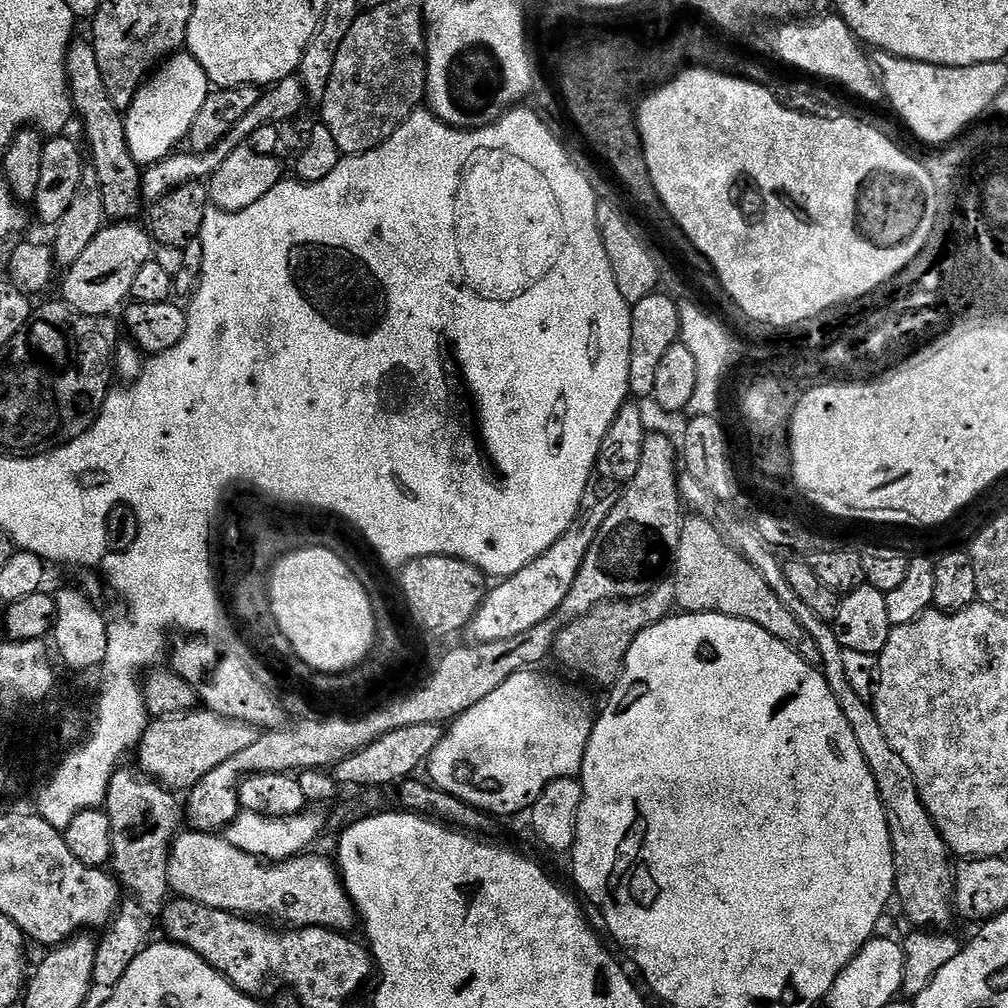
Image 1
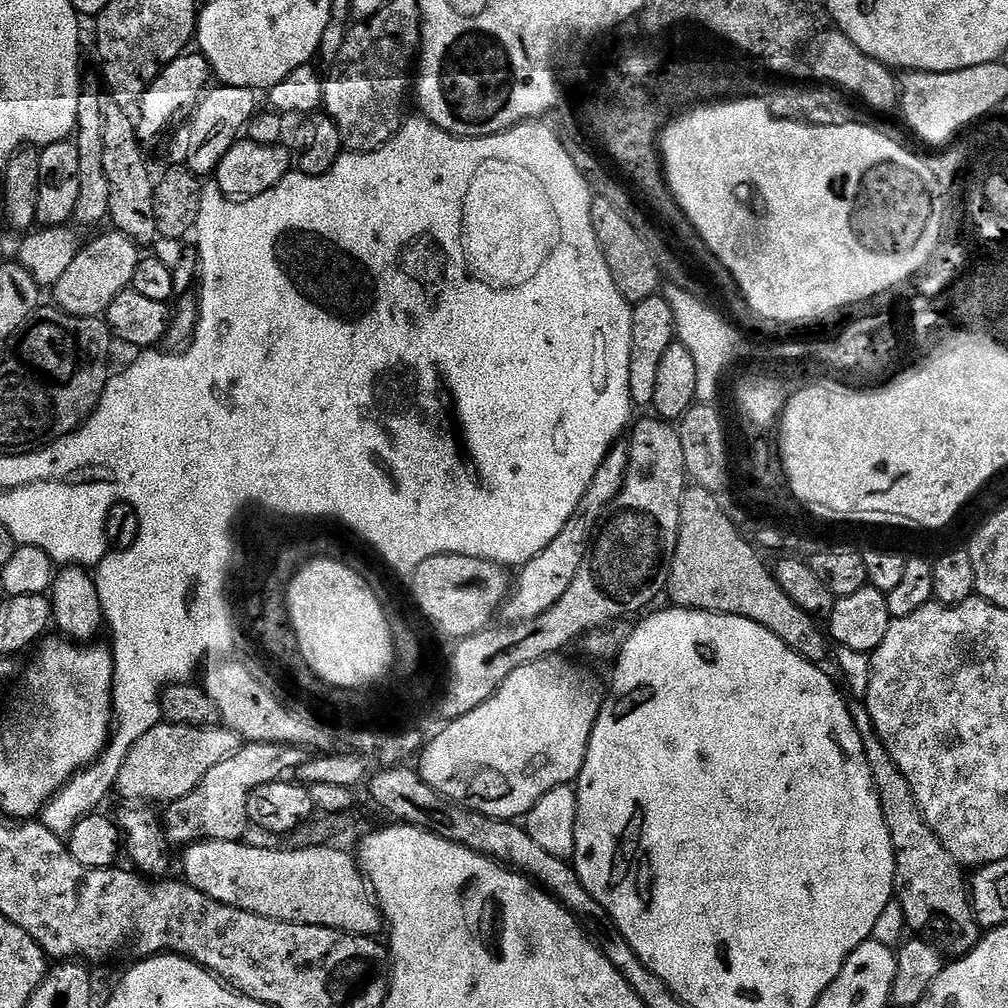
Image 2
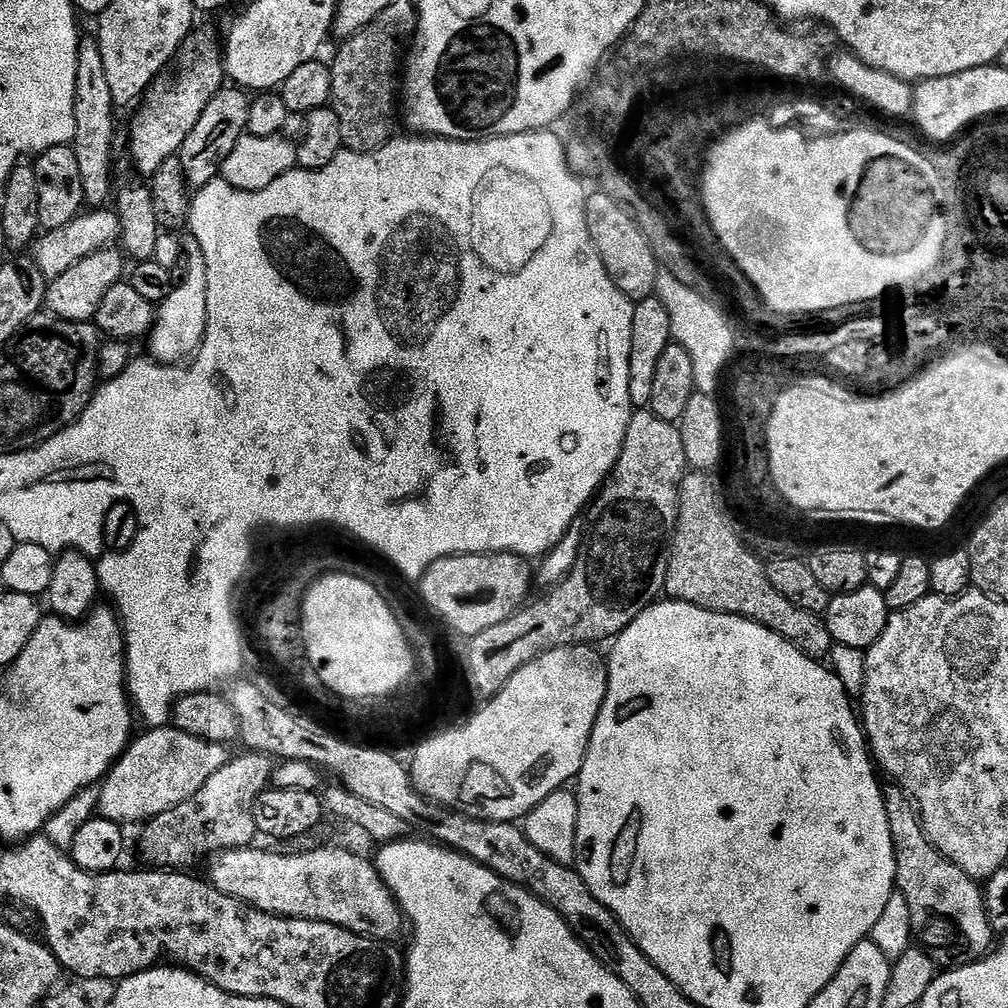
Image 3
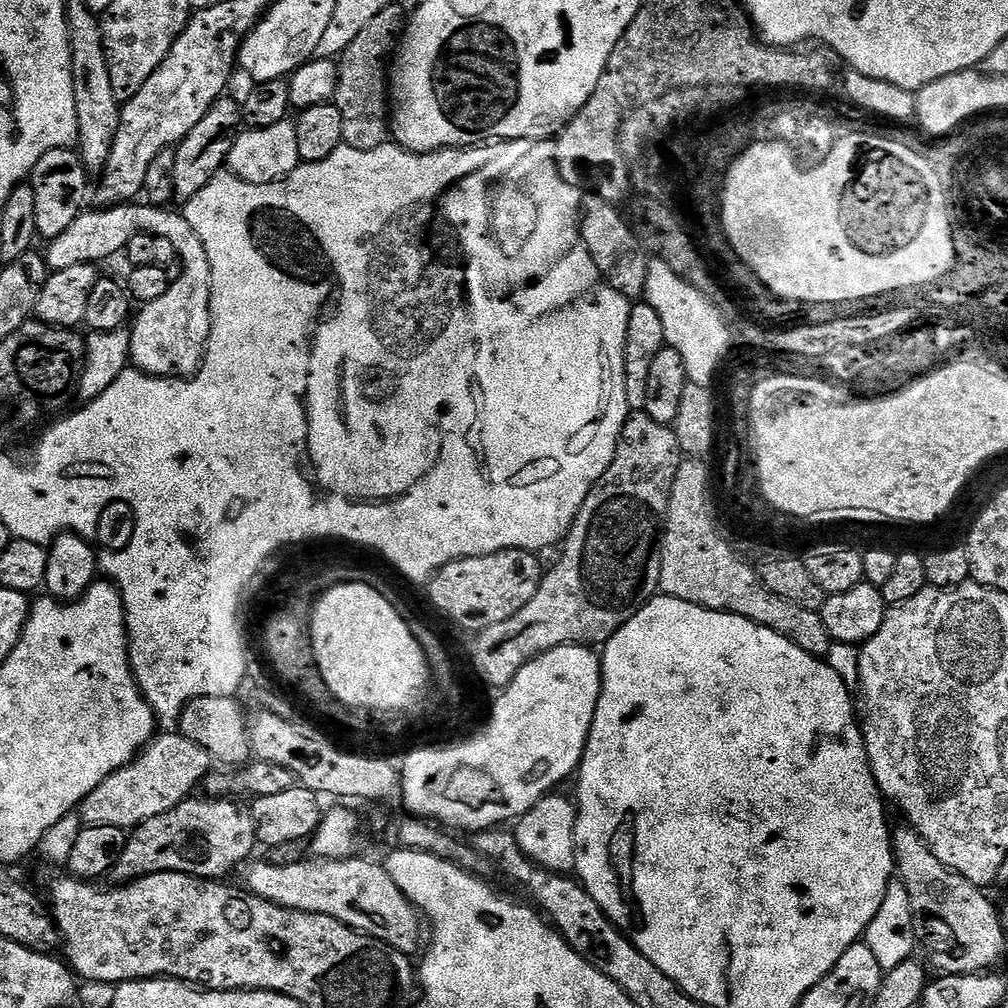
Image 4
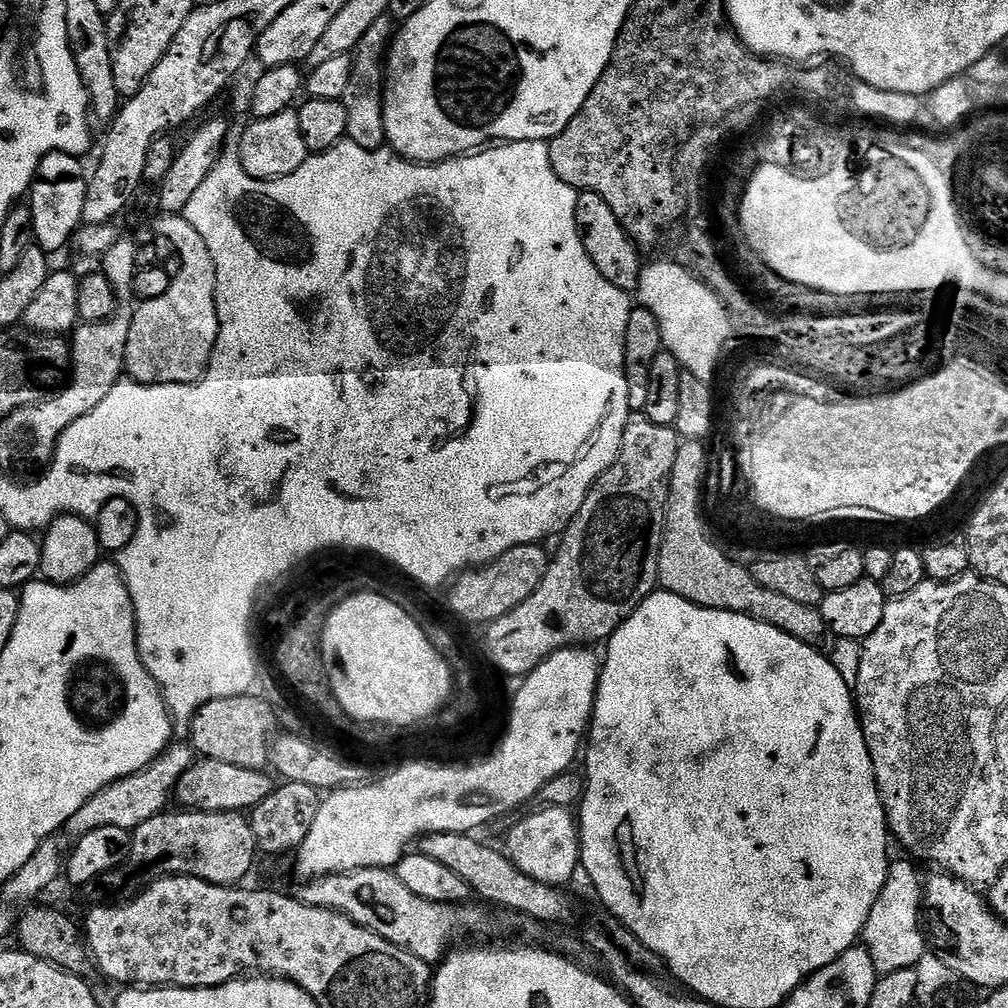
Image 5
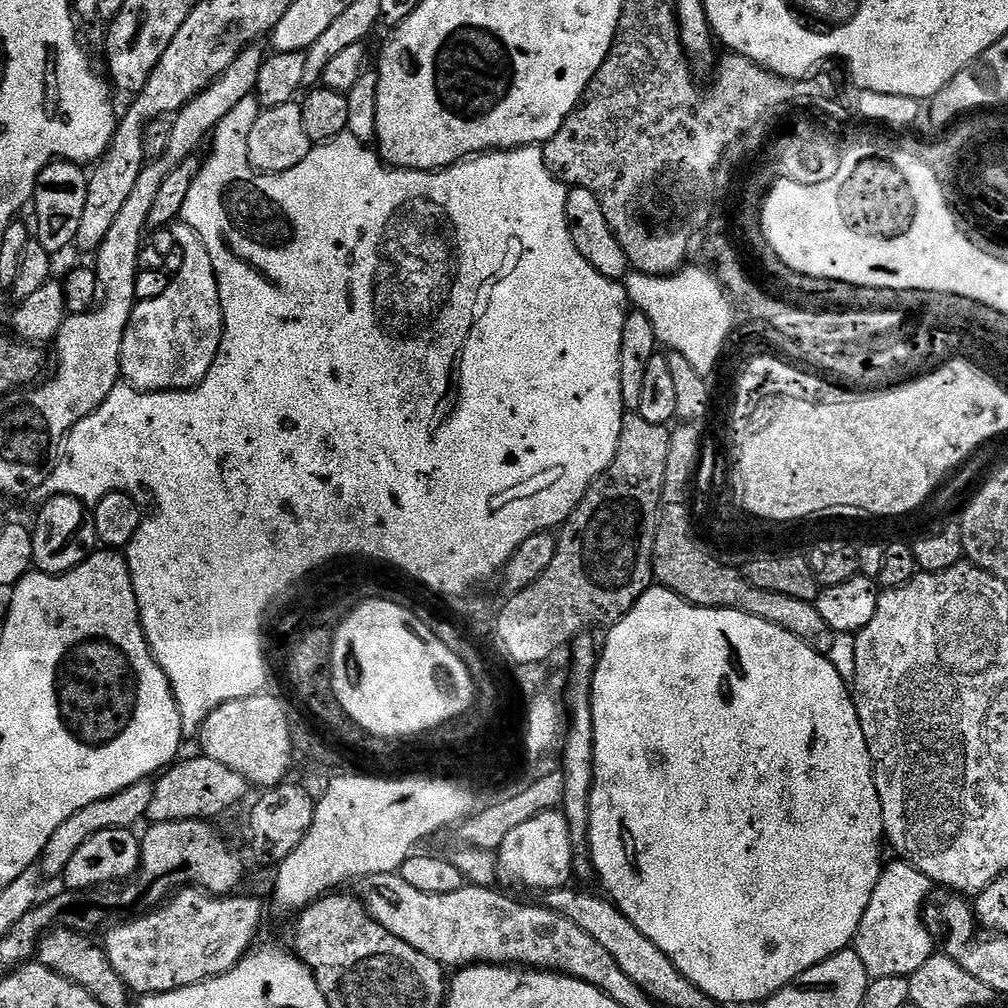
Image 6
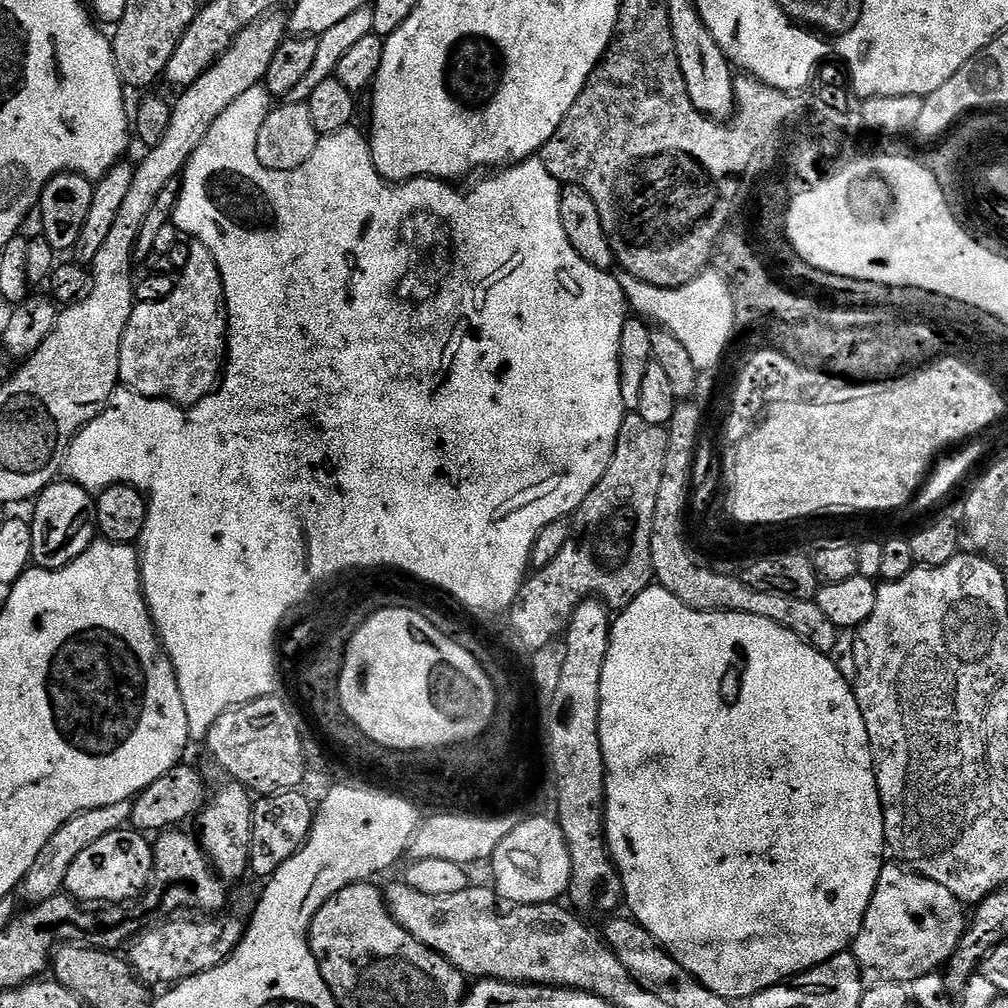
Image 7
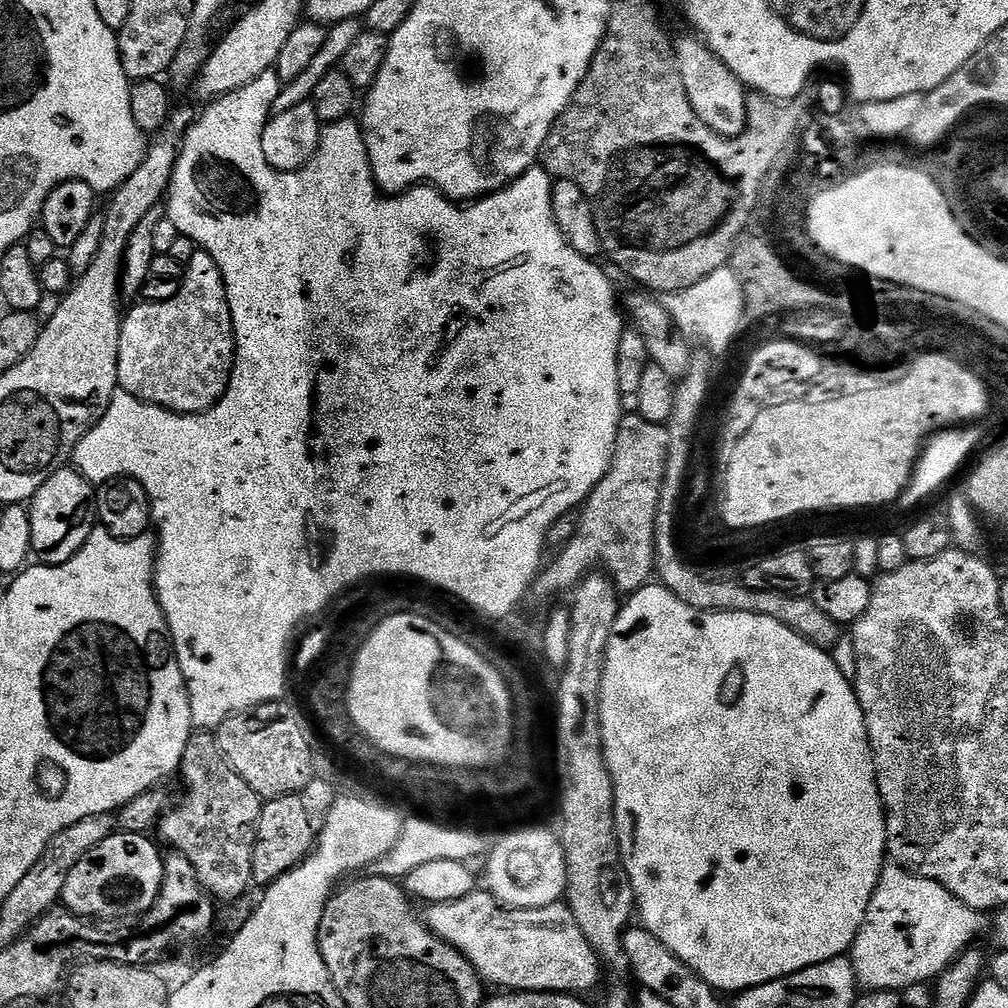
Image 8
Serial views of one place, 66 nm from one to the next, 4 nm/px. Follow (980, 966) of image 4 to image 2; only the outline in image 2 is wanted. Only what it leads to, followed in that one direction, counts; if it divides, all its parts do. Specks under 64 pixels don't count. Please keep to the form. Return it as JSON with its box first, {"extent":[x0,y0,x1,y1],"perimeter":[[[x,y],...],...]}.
{"extent":[848,702,982,958],"perimeter":[[[864,702],[849,703],[848,709],[856,723],[858,734],[864,743],[864,753],[870,762],[870,774],[878,794],[878,802],[884,811],[886,826],[890,830],[890,842],[894,846],[896,863],[895,895],[904,911],[904,923],[912,928],[917,937],[930,944],[935,944],[941,953],[948,958],[965,956],[980,940],[982,929],[972,912],[970,888],[966,883],[965,873],[956,859],[942,846],[942,842],[930,830],[906,774],[898,770],[894,758],[882,746],[876,736],[868,705]]]}

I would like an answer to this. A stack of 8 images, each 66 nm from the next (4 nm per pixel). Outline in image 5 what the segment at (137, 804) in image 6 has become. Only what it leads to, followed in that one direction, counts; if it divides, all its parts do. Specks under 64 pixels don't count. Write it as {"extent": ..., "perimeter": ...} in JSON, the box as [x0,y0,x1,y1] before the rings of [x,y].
{"extent":[66,743,194,838],"perimeter":[[[173,743],[147,768],[127,776],[125,780],[117,780],[109,788],[103,788],[101,792],[94,794],[94,798],[90,798],[90,802],[86,802],[86,806],[82,806],[82,810],[78,810],[78,814],[68,820],[66,832],[72,838],[79,838],[90,834],[90,830],[102,830],[102,826],[118,826],[131,830],[142,826],[142,822],[161,815],[169,807],[168,799],[173,799],[177,784],[194,763],[193,749],[187,743],[184,744]]]}

